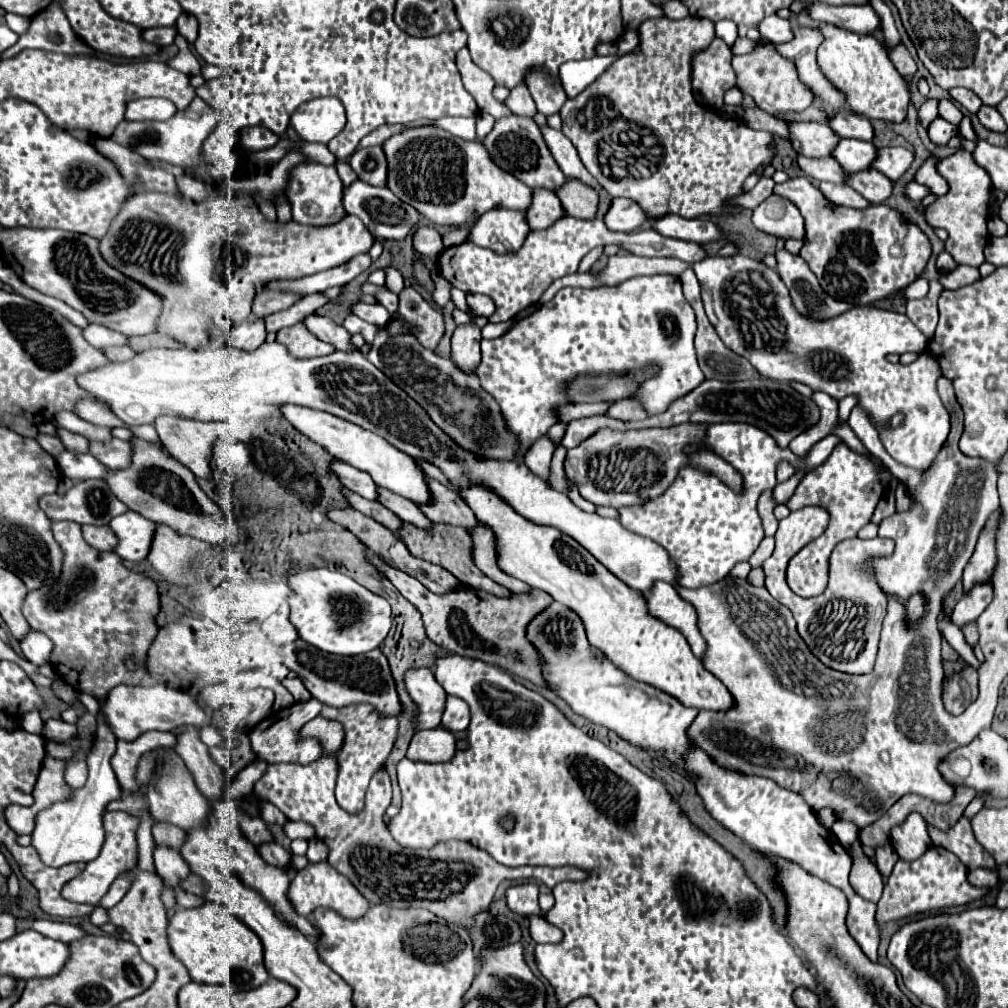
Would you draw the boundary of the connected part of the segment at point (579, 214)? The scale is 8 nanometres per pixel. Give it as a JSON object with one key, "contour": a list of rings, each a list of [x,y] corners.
{"contour":[[[567,179],[563,187],[559,187],[557,197],[567,215],[577,219],[593,219],[597,213],[597,191],[581,183],[579,179]]]}

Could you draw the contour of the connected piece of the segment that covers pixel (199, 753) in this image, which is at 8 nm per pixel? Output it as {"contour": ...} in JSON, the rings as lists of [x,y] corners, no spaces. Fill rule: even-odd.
{"contour":[[[185,731],[177,737],[175,752],[185,761],[187,769],[193,771],[199,791],[207,799],[221,799],[225,789],[225,779],[217,779],[219,769],[213,765],[207,745],[201,743],[197,731]]]}

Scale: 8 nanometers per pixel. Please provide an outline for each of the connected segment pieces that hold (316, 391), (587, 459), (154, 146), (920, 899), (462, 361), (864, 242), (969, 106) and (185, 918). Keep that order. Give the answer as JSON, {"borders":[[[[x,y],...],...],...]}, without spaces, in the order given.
{"borders":[[[[277,341],[263,343],[255,351],[241,351],[229,345],[203,351],[145,349],[129,361],[109,361],[105,367],[77,375],[77,385],[95,399],[107,403],[129,427],[153,423],[159,415],[177,415],[199,421],[223,421],[231,417],[269,419],[281,417],[277,409],[283,403],[299,403],[301,407],[327,411],[381,435],[411,457],[433,463],[451,483],[483,483],[491,487],[523,517],[539,525],[557,527],[565,535],[577,539],[577,543],[591,551],[601,565],[635,591],[645,593],[659,579],[667,583],[677,581],[677,567],[661,545],[629,533],[617,519],[605,519],[597,513],[577,509],[569,503],[565,493],[547,487],[525,465],[477,459],[473,453],[463,451],[403,389],[369,363],[361,351],[335,351],[301,363],[301,359],[289,355],[285,345]]],[[[683,423],[667,429],[629,429],[629,431],[597,431],[577,447],[567,451],[565,457],[565,473],[577,485],[581,497],[591,501],[593,505],[607,507],[627,507],[637,505],[649,499],[659,497],[677,477],[679,469],[689,463],[711,471],[729,487],[741,489],[741,475],[723,459],[713,455],[711,451],[699,451],[697,455],[687,457],[683,447],[701,443],[705,437],[705,425]]],[[[195,97],[187,109],[177,111],[167,121],[123,121],[123,147],[141,153],[145,159],[163,159],[173,165],[195,167],[201,161],[201,145],[217,127],[217,121],[219,113],[201,97]]],[[[929,847],[929,851],[915,859],[913,863],[897,861],[891,875],[885,879],[883,897],[877,903],[877,921],[897,921],[917,913],[929,913],[935,909],[945,909],[953,905],[967,905],[979,897],[983,897],[987,889],[977,889],[967,881],[967,867],[943,847]]],[[[475,323],[459,325],[451,339],[451,359],[463,369],[473,371],[481,363],[481,329]]],[[[775,185],[775,195],[789,199],[805,219],[805,245],[801,257],[817,275],[827,295],[849,305],[871,305],[885,299],[917,277],[921,277],[929,257],[931,243],[917,225],[907,223],[901,215],[885,205],[851,209],[831,205],[813,185]]],[[[951,89],[949,91],[951,93],[951,97],[955,99],[955,101],[959,101],[969,113],[977,113],[979,109],[981,109],[981,101],[979,101],[979,97],[975,95],[975,93],[971,93],[971,91],[967,91],[967,89]]],[[[229,890],[221,891],[221,905],[205,903],[195,909],[177,909],[169,919],[167,937],[173,955],[187,967],[189,975],[197,983],[209,985],[231,985],[237,991],[249,991],[269,979],[263,965],[263,945],[259,937],[241,921],[237,921],[227,909],[222,899],[229,898]]]]}

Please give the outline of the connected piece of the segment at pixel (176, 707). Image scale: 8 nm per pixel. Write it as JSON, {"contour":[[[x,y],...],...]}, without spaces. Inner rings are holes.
{"contour":[[[117,685],[109,691],[101,713],[115,739],[123,741],[133,741],[147,731],[173,731],[179,725],[207,725],[207,715],[197,701],[191,695],[167,685]]]}

